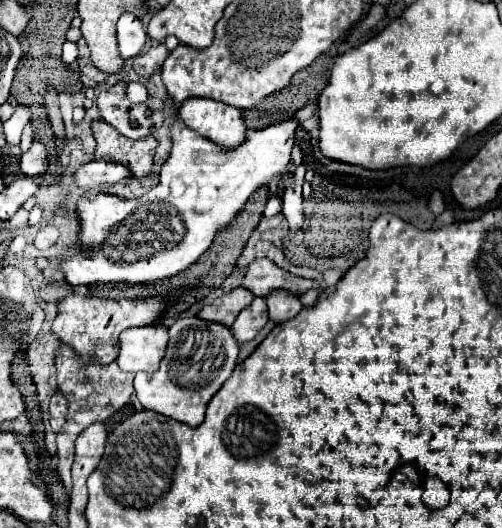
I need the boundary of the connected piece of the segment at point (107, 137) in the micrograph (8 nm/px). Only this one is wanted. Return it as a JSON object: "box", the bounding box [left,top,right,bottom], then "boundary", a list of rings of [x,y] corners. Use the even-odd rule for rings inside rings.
{"box":[91,120,157,178],"boundary":[[[103,120],[91,122],[91,130],[93,130],[93,136],[97,140],[95,160],[127,164],[133,170],[135,178],[143,178],[151,172],[153,154],[157,148],[155,138],[147,136],[143,140],[129,140],[129,138],[117,134],[115,128]]]}

